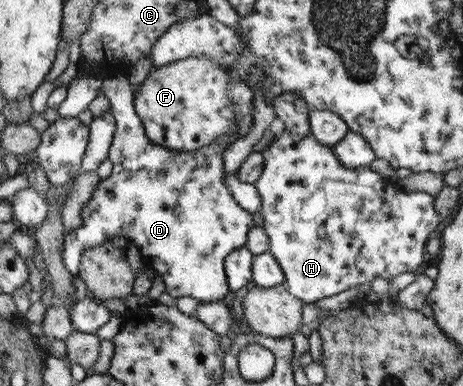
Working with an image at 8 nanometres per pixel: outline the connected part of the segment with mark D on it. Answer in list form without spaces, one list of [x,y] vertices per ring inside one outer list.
[[[114,74],[102,78],[102,93],[109,99],[110,111],[115,119],[115,132],[109,147],[109,159],[113,163],[112,175],[100,181],[92,197],[81,211],[81,224],[71,229],[64,238],[63,262],[74,276],[78,275],[82,254],[86,248],[107,242],[113,237],[125,237],[135,245],[147,262],[147,267],[158,272],[165,283],[165,292],[173,298],[194,297],[199,303],[223,301],[229,292],[228,276],[225,274],[225,259],[234,250],[245,245],[249,231],[254,227],[252,214],[240,207],[225,184],[226,172],[222,153],[240,137],[248,135],[253,124],[252,97],[254,88],[242,82],[237,75],[231,77],[229,95],[241,125],[231,135],[225,135],[201,149],[178,152],[152,143],[145,132],[141,116],[134,107],[134,87],[127,74]]]

